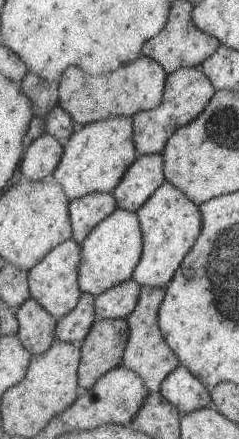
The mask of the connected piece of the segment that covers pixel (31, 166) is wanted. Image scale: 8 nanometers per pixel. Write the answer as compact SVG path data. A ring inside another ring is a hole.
M45 133L25 150L20 170L31 181L53 178L64 154L63 143L55 135Z

